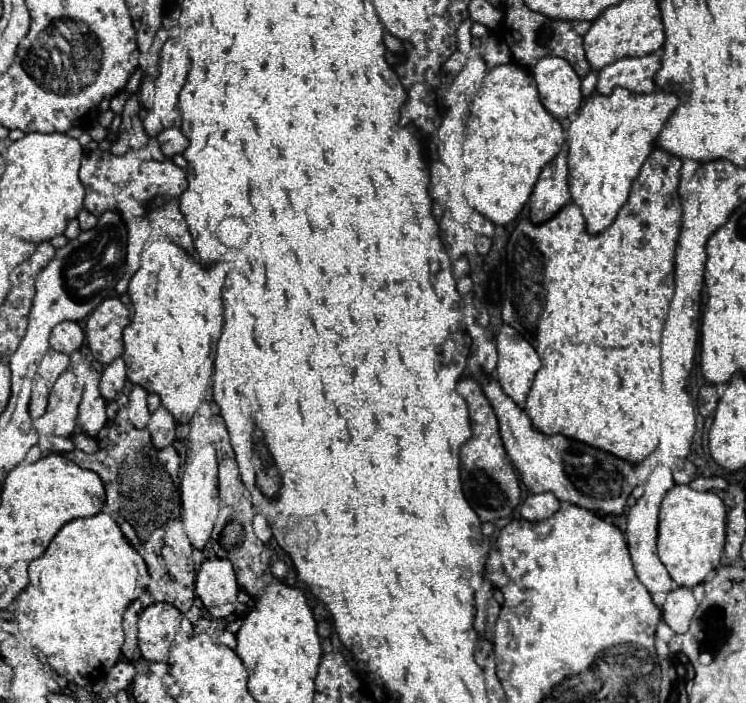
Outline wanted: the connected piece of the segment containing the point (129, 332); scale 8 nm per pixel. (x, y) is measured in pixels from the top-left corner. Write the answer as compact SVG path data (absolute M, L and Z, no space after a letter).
M156 238L146 244L140 254L140 268L130 282L130 303L133 307L131 323L123 331L124 362L128 368L128 380L134 386L142 386L148 392L156 392L162 398L162 406L176 418L178 424L188 424L206 392L214 372L216 344L224 328L224 298L222 288L227 269L222 263L206 268L178 244L168 238Z

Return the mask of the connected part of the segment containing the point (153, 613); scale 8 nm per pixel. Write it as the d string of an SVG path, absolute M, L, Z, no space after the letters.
M170 602L150 604L138 622L138 646L146 660L160 662L168 658L168 650L180 630L182 614Z

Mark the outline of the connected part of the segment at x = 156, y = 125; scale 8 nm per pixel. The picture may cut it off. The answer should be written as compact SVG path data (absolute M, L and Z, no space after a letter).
M148 112L148 116L144 118L144 126L146 126L148 134L160 134L160 130L164 128L162 122L160 122L160 118L154 112Z

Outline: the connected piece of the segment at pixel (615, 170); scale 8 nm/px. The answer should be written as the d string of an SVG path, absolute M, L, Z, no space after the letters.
M614 88L610 94L594 92L584 106L566 120L568 138L568 184L574 204L582 208L586 228L592 234L604 232L628 200L630 184L638 176L644 160L656 146L656 136L680 104L672 92L634 94Z

